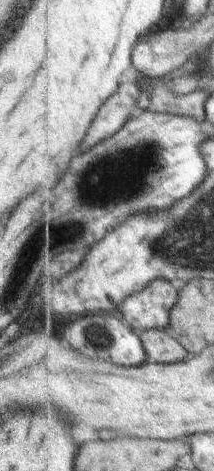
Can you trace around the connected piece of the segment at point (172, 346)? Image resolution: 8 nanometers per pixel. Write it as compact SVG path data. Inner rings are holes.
M154 328L139 334L146 346L148 361L176 363L190 356L185 346L165 329Z

